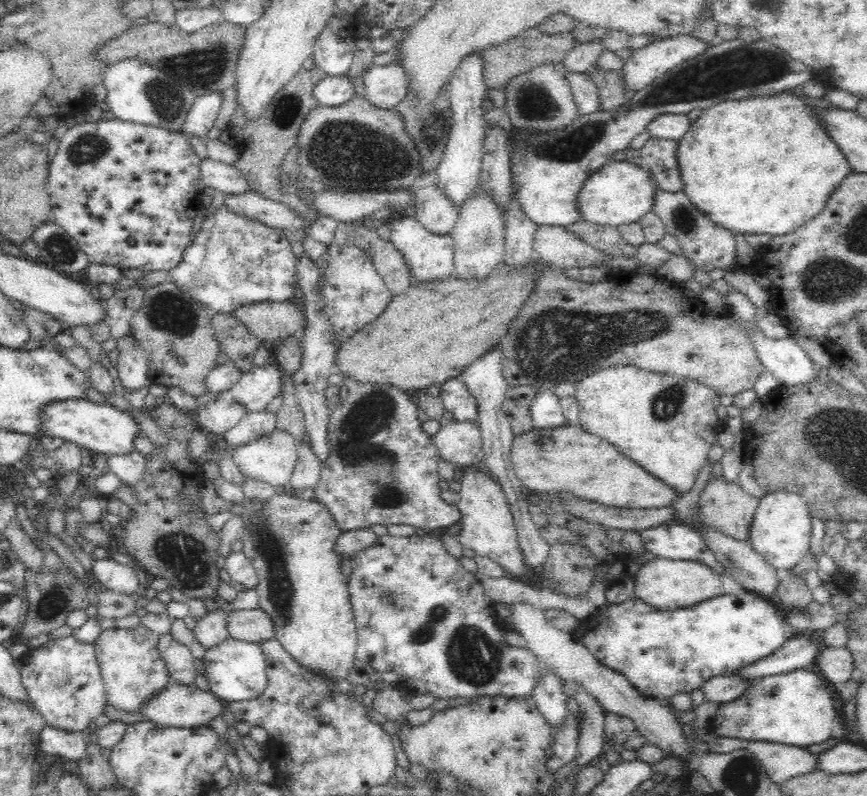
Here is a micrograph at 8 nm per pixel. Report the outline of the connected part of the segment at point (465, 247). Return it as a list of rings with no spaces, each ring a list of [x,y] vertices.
[[[480,190],[460,208],[454,228],[449,234],[455,244],[453,276],[466,281],[484,280],[502,262],[505,252],[505,219],[500,207]]]

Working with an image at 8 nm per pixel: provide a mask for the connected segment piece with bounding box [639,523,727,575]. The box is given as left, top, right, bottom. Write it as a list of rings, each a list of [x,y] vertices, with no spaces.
[[[683,524],[657,525],[639,532],[642,548],[655,557],[672,560],[695,560],[719,575],[727,574],[715,554],[706,547],[698,532]]]

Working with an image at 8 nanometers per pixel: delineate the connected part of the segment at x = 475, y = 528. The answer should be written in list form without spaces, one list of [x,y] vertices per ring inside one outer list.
[[[472,466],[464,468],[462,489],[459,492],[460,501],[457,503],[461,513],[460,524],[462,531],[458,538],[463,548],[471,548],[476,555],[480,555],[498,563],[504,569],[504,576],[524,581],[528,576],[527,564],[522,554],[512,511],[505,493],[488,471],[480,468],[474,470]]]

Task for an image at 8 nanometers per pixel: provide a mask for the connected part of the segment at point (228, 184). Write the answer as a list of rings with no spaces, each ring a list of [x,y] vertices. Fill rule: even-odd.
[[[206,157],[200,160],[199,169],[204,187],[212,187],[225,194],[248,191],[246,177],[233,164],[221,163]]]

